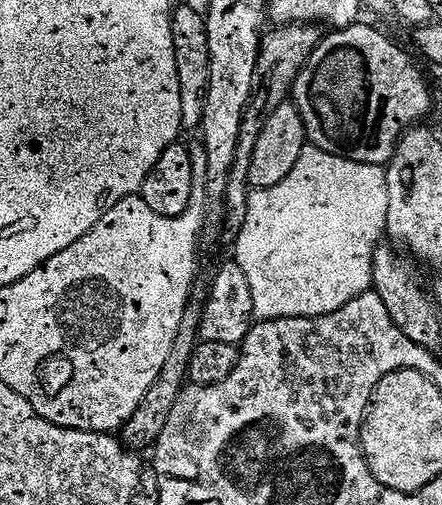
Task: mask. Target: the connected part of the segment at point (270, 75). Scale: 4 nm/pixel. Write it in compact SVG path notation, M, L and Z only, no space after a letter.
M287 23L276 26L275 30L266 32L260 38L253 87L250 89L250 99L240 108L239 125L236 126L240 140L255 140L258 133L260 133L264 120L263 114L286 100L295 84L296 75L322 40L323 33L318 29L320 29L318 26L311 23Z

